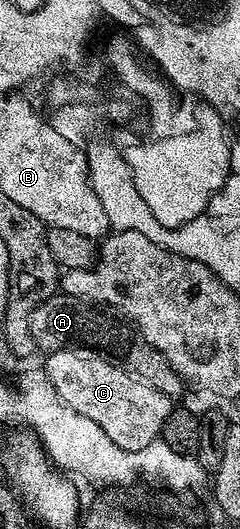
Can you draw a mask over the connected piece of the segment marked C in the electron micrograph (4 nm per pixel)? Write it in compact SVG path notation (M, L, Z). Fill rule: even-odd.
M66 347L60 351L52 351L46 359L47 376L53 381L53 387L57 389L61 401L65 401L69 409L77 409L81 417L97 421L97 425L105 429L109 441L113 441L121 449L145 449L162 436L165 417L169 417L173 406L172 396L134 379L132 375L110 363L102 353L84 347Z

